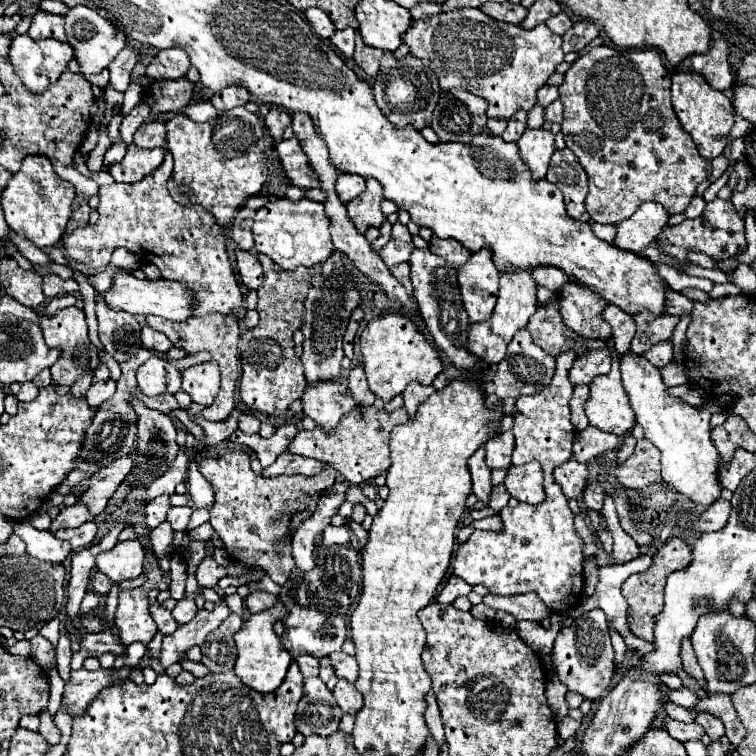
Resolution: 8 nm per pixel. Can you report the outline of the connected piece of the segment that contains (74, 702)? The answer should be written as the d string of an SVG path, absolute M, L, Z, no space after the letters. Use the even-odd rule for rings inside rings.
M131 667L129 677L127 679L115 679L113 673L117 669L97 669L97 671L87 671L87 669L79 669L79 671L71 671L71 681L65 685L65 693L63 693L63 705L69 707L71 715L79 715L85 711L85 707L93 701L93 697L97 697L97 693L103 687L109 685L117 685L117 683L125 683L131 679L131 675L137 671L137 667Z

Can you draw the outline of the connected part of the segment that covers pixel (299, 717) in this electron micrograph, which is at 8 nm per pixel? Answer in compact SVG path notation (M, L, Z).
M319 677L305 679L305 693L295 713L297 731L303 737L313 733L327 737L337 731L339 719L341 719L341 707L337 707L335 697L325 687L325 683Z

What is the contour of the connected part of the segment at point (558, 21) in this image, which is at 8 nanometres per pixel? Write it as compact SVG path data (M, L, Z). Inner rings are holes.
M557 13L557 15L549 17L549 21L545 21L545 25L547 25L553 33L563 35L563 33L573 25L573 21L569 19L569 15L567 15L567 13Z

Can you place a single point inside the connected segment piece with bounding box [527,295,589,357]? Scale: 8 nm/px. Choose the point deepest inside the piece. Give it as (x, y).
(548, 331)

